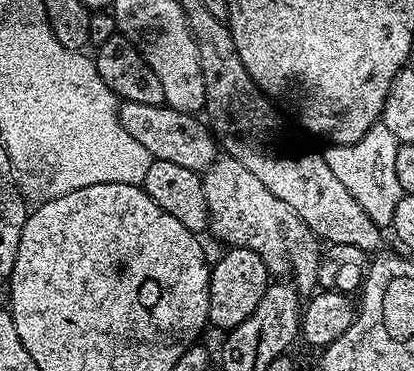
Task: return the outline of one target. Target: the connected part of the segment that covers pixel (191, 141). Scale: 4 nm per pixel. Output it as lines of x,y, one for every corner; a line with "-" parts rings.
124,100
119,106
119,120
129,137
147,149
152,159
172,161
177,165
203,172
215,158
219,147
210,128
194,114
177,111
166,104
161,106
138,104

